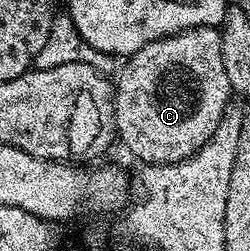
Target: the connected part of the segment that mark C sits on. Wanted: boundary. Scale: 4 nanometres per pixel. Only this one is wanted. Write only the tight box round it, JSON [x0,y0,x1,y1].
[114,28,233,164]

